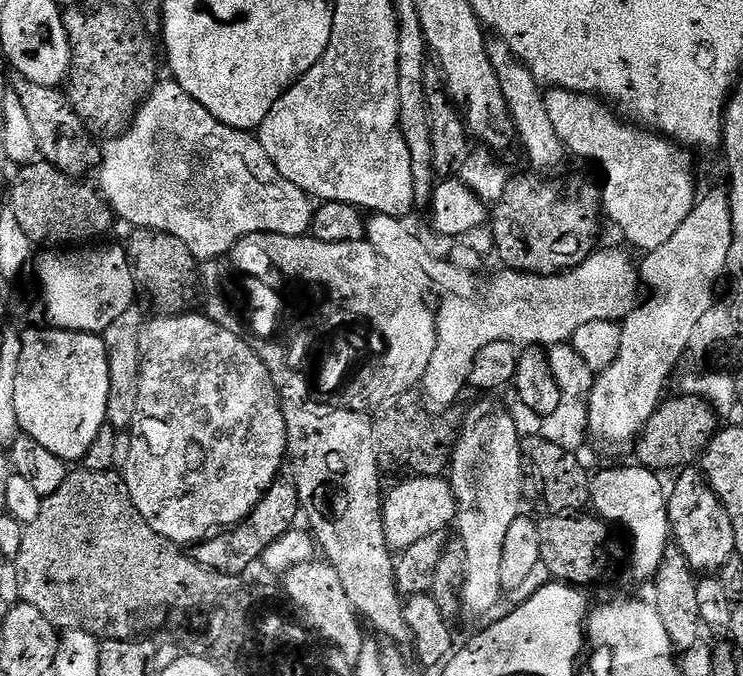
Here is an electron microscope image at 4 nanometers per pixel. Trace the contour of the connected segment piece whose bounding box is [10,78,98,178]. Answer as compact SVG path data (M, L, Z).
M23 78L13 79L10 88L18 94L22 106L26 106L30 127L34 129L34 142L38 142L38 153L47 163L77 178L84 178L91 168L93 171L97 167L98 148L92 145L89 129L60 88L38 86Z

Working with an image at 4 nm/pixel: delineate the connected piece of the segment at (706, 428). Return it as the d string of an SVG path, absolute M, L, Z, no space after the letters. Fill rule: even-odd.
M679 394L671 400L665 399L656 413L646 422L639 440L634 445L634 451L641 465L651 468L657 474L664 474L667 468L683 470L695 465L698 458L703 457L713 436L718 431L716 424L717 409L707 400L691 394Z

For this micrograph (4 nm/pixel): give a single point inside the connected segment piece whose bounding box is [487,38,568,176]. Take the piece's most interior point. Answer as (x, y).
(524, 95)

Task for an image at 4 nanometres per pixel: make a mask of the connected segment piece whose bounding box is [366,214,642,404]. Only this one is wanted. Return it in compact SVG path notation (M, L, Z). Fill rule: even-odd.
M372 214L366 220L366 239L382 258L394 262L409 277L417 281L425 280L432 284L436 292L445 292L440 300L440 308L436 312L436 345L434 358L430 358L430 366L422 381L422 389L436 404L452 404L464 388L469 387L470 370L474 366L474 358L478 358L478 350L482 346L490 346L490 342L511 340L517 346L551 346L571 341L578 326L586 326L586 322L599 320L615 320L628 315L630 309L637 303L642 285L637 265L620 248L597 250L587 256L578 267L569 272L558 272L554 276L537 276L534 272L513 272L500 270L497 276L489 280L479 280L476 274L469 274L455 268L447 259L435 260L428 253L428 248L404 225L405 221L399 216L382 216Z

